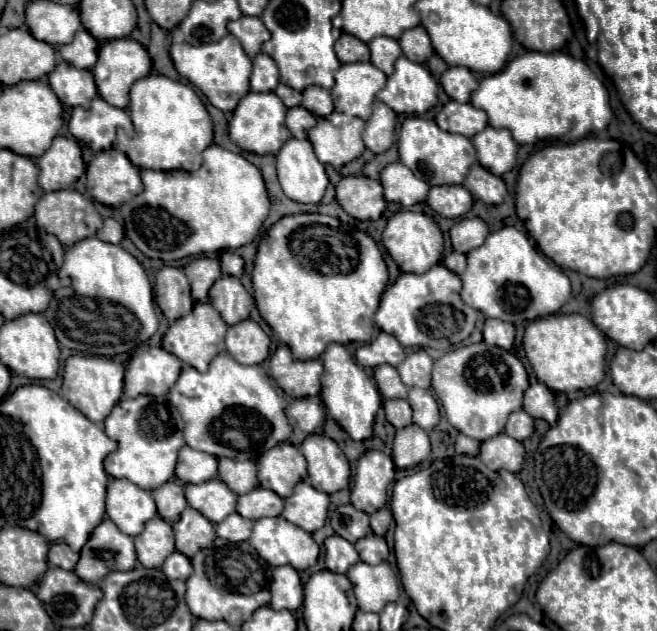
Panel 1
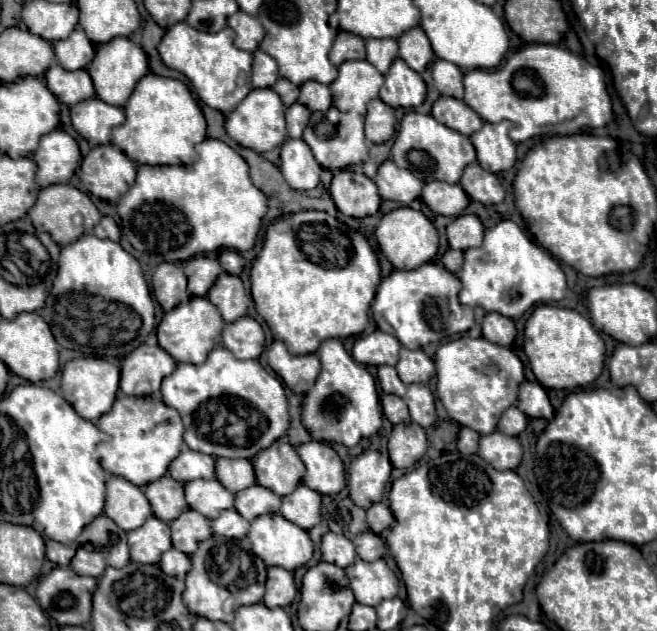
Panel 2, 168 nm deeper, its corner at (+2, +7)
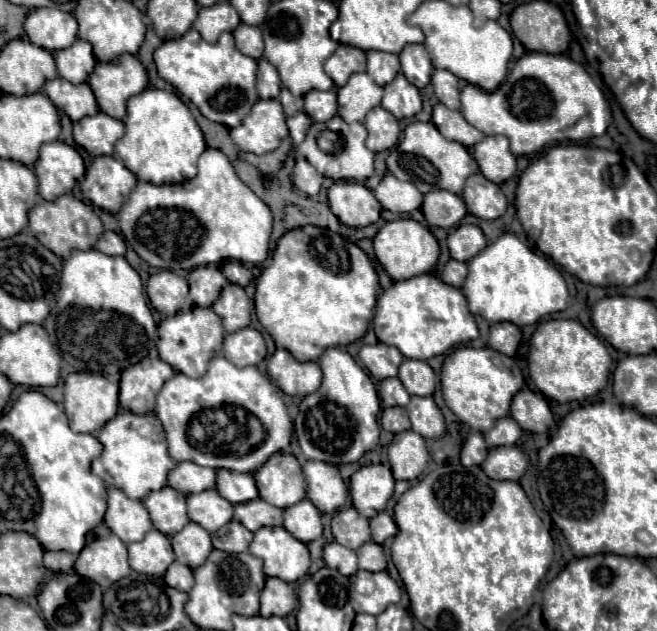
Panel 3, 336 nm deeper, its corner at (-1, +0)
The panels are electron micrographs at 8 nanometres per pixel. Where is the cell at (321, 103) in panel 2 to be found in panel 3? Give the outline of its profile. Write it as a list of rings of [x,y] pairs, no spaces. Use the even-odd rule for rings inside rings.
[[[333,89],[329,91],[309,91],[305,97],[305,113],[313,121],[329,121],[337,115],[337,93]]]

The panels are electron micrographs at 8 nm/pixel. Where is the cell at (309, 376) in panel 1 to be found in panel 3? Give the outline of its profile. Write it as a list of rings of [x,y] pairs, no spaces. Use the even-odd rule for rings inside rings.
[[[277,349],[269,363],[267,375],[279,385],[279,389],[287,395],[305,397],[321,385],[321,367],[315,361],[301,363],[289,355],[285,349]]]

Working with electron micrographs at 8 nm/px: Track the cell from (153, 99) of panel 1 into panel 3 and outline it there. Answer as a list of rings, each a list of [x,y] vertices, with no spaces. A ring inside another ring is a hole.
[[[147,87],[127,103],[125,135],[115,143],[115,155],[141,181],[153,185],[181,183],[197,175],[197,159],[207,149],[203,133],[187,105],[171,91]]]

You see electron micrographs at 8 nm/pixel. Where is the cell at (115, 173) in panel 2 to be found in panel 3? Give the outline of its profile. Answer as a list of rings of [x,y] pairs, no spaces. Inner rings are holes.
[[[95,157],[91,167],[81,179],[81,193],[95,207],[117,213],[129,193],[133,191],[137,177],[117,157]]]

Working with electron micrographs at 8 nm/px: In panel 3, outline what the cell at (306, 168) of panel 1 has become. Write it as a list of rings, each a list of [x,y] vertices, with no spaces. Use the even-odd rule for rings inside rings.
[[[297,157],[295,169],[293,169],[295,187],[307,195],[317,195],[321,189],[321,181],[323,181],[323,175],[319,175],[307,159]]]

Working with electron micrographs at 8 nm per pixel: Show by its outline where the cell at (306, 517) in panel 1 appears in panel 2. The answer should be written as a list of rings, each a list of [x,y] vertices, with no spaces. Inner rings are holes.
[[[298,484],[292,494],[282,496],[280,514],[300,528],[310,530],[320,522],[320,494],[306,488],[306,484]]]

